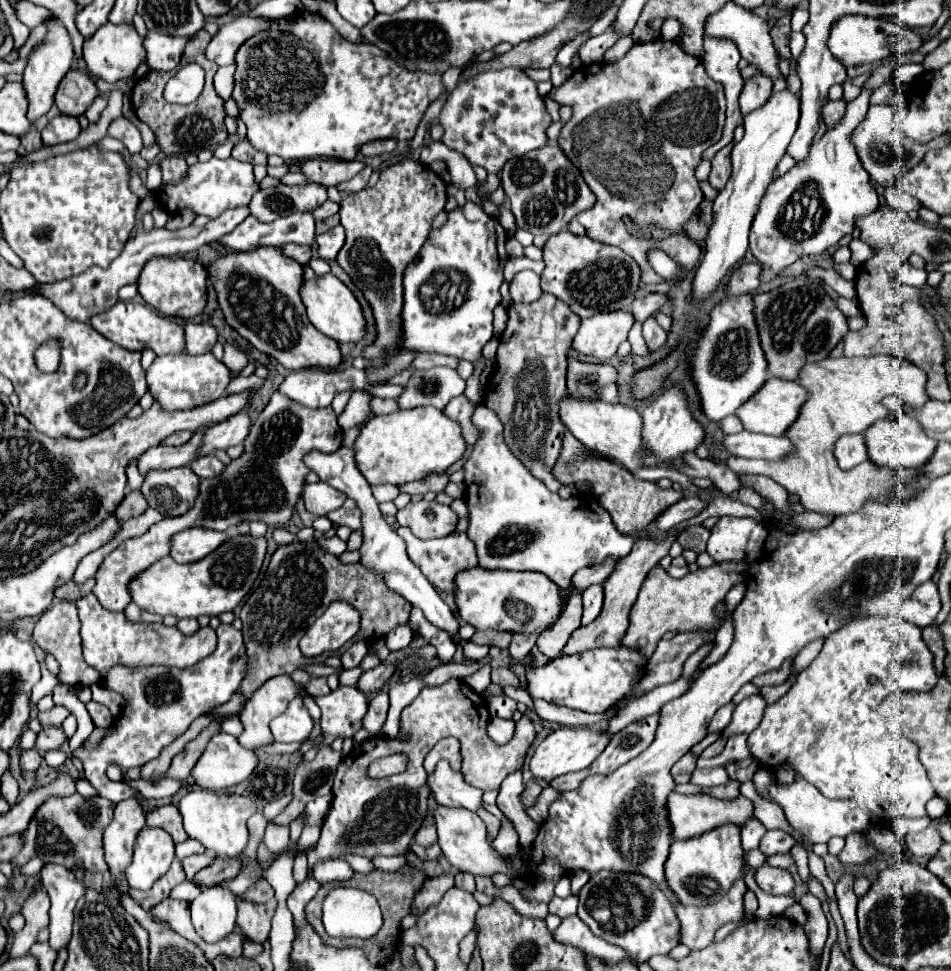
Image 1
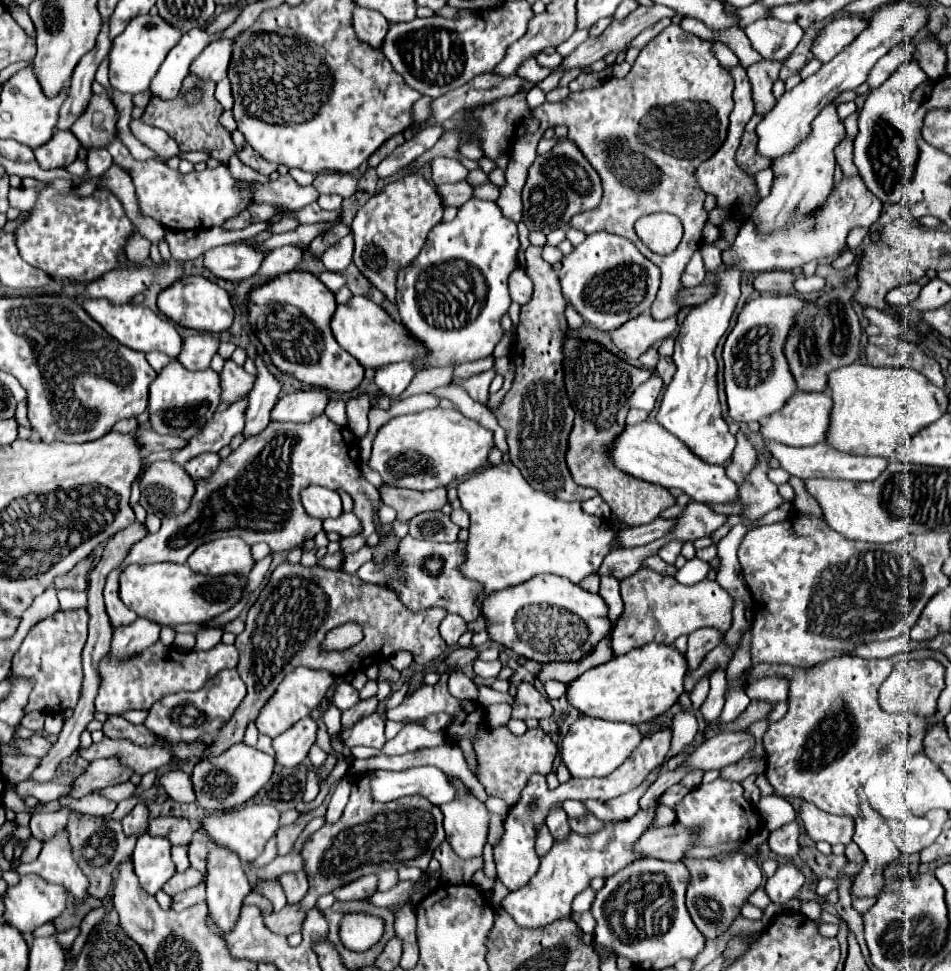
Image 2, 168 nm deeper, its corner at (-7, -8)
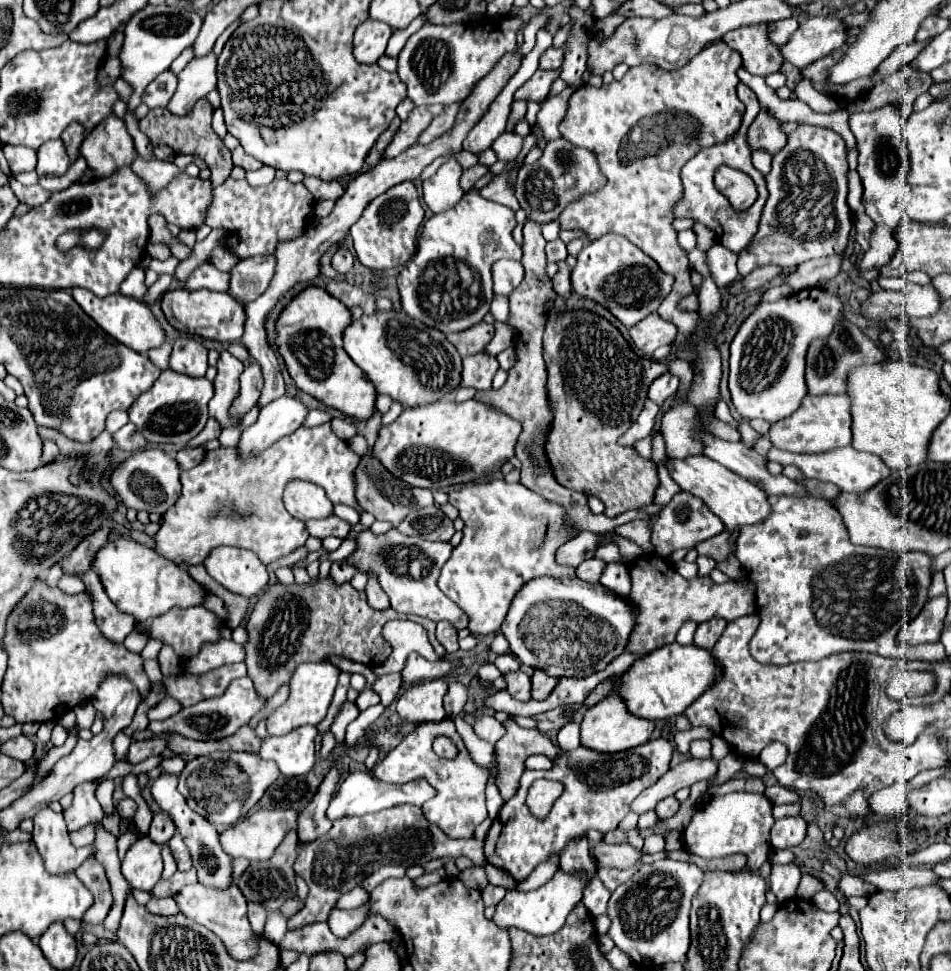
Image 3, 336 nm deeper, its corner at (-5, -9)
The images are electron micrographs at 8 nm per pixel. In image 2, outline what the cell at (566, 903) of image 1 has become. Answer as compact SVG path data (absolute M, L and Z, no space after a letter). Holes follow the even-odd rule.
M573 912L569 918L573 918L573 922L575 922L583 932L590 935L593 934L596 922L593 916L591 916L591 912L587 912L587 916L583 916L583 918L581 918L579 912Z

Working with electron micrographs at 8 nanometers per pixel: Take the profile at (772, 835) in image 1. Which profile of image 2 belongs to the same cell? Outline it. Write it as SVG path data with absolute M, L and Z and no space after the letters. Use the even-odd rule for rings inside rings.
M789 822L777 830L771 832L769 836L769 848L773 854L781 858L793 858L799 854L799 826L797 822Z

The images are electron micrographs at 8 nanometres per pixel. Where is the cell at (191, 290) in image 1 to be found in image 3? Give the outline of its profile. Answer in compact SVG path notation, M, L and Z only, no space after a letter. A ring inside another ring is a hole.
M175 289L163 295L161 309L165 313L165 319L177 331L185 331L191 335L199 335L203 339L219 341L219 343L233 343L233 341L239 341L239 337L243 337L245 307L229 293L217 293L207 289L199 289L199 291Z

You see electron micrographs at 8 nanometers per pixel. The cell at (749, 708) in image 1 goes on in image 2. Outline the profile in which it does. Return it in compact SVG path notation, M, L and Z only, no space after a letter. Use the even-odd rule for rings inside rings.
M721 732L709 740L705 740L689 758L685 764L691 766L691 770L721 770L727 764L735 764L737 760L741 760L743 756L747 756L755 746L755 738L751 736L751 732Z

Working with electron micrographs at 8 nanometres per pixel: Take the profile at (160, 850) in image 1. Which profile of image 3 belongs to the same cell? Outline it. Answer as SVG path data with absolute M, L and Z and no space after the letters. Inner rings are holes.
M141 837L137 843L133 843L121 865L121 873L127 883L143 891L153 889L153 885L161 879L161 871L161 847L149 837Z

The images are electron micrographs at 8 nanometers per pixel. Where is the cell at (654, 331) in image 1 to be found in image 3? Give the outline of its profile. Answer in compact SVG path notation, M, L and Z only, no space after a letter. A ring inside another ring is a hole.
M665 373L665 375L661 375L659 379L655 379L651 383L651 387L649 387L649 399L653 403L657 403L657 405L663 405L669 397L675 395L677 385L679 385L679 379L675 375L671 375L671 373Z

